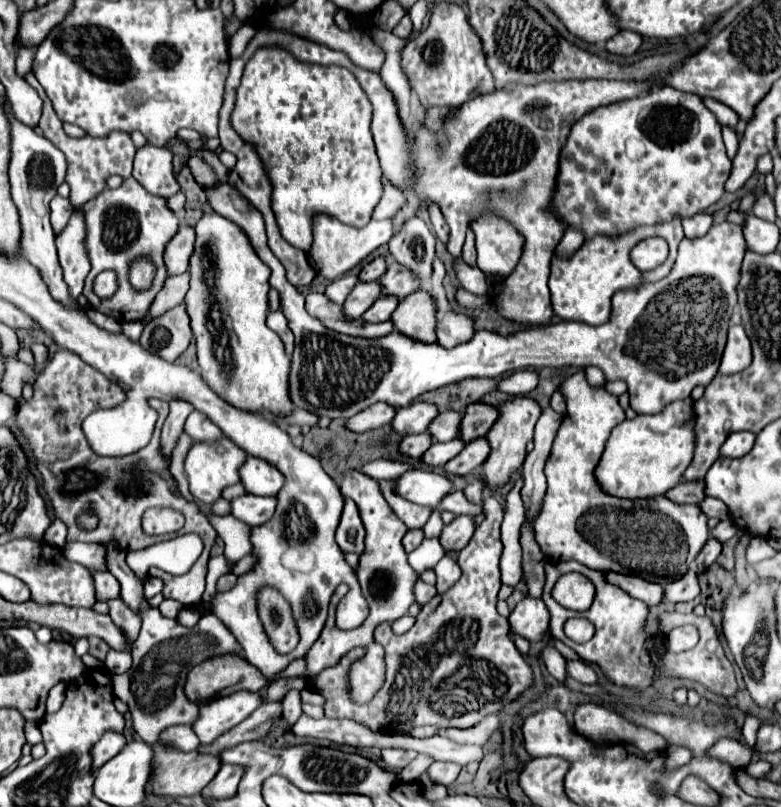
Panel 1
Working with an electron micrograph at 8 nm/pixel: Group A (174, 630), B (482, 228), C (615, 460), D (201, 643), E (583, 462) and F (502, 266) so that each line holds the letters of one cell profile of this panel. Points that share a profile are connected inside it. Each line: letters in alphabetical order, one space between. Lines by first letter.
A D
B F
C
E

